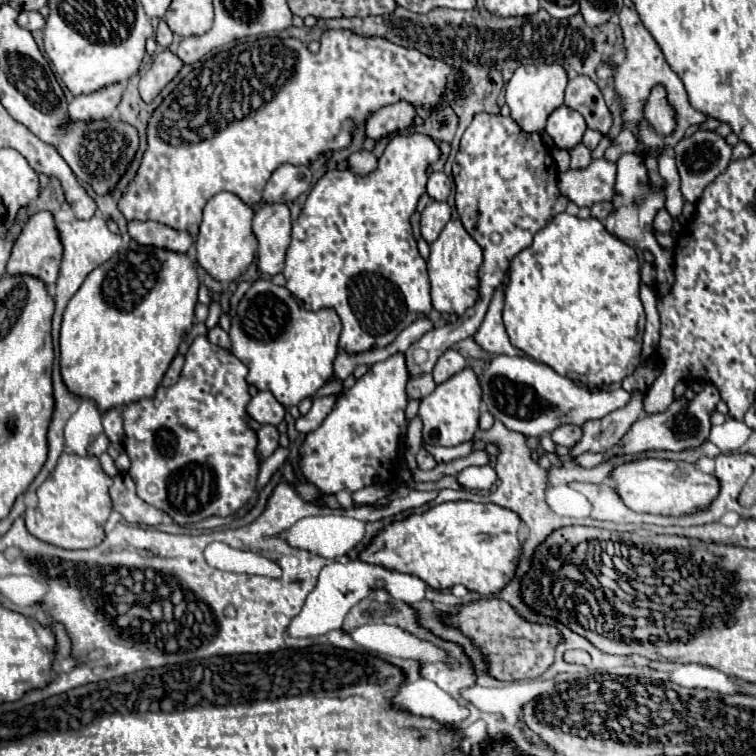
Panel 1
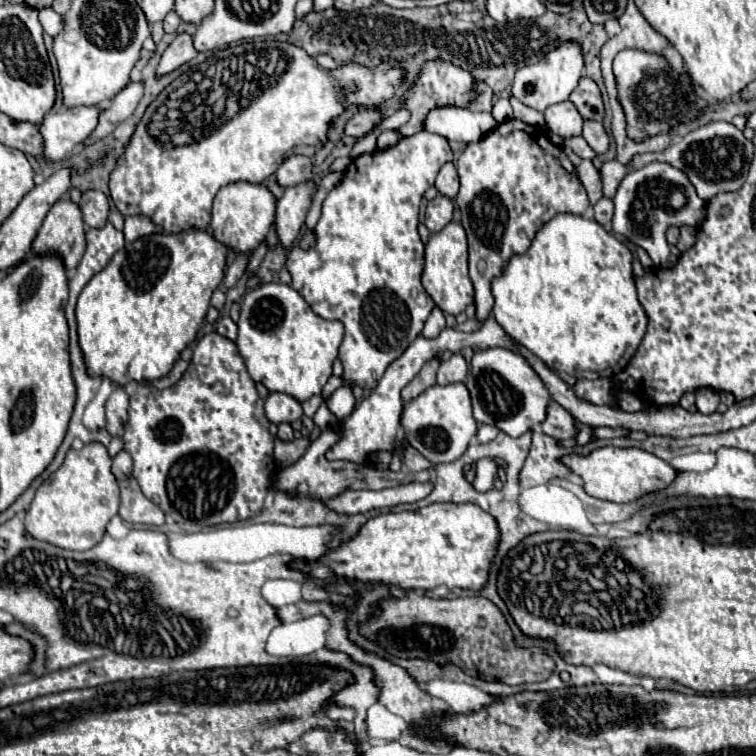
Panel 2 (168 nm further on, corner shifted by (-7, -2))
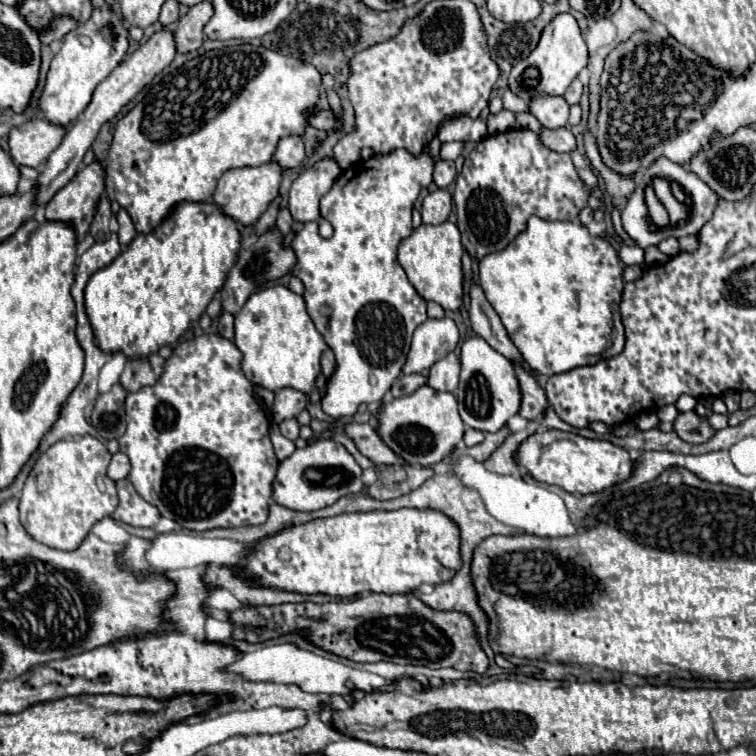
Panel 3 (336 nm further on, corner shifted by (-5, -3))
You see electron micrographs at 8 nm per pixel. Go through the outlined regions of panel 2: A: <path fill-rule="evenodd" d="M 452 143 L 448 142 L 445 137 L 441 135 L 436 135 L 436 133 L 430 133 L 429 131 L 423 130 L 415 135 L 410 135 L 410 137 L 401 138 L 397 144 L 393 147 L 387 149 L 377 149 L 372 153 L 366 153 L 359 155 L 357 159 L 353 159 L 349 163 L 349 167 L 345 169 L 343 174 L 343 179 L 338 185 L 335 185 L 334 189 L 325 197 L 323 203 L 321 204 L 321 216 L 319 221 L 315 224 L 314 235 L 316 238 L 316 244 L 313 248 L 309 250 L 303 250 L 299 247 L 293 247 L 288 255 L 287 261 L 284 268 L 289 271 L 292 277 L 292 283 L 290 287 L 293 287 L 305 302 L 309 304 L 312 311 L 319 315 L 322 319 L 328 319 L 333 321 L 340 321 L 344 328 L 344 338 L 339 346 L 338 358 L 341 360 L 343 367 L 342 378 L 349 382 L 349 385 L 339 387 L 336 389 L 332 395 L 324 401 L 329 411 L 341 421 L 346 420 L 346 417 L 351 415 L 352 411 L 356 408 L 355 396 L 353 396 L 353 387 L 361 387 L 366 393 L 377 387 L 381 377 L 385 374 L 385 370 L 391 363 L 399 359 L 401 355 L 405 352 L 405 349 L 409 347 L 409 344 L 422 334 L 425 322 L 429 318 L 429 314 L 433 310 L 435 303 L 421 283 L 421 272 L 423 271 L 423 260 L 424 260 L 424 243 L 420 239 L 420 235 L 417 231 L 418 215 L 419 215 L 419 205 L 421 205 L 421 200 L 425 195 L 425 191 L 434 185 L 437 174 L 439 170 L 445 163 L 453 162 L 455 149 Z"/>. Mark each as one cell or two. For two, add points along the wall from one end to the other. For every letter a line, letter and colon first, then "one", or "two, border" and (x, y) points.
A: one

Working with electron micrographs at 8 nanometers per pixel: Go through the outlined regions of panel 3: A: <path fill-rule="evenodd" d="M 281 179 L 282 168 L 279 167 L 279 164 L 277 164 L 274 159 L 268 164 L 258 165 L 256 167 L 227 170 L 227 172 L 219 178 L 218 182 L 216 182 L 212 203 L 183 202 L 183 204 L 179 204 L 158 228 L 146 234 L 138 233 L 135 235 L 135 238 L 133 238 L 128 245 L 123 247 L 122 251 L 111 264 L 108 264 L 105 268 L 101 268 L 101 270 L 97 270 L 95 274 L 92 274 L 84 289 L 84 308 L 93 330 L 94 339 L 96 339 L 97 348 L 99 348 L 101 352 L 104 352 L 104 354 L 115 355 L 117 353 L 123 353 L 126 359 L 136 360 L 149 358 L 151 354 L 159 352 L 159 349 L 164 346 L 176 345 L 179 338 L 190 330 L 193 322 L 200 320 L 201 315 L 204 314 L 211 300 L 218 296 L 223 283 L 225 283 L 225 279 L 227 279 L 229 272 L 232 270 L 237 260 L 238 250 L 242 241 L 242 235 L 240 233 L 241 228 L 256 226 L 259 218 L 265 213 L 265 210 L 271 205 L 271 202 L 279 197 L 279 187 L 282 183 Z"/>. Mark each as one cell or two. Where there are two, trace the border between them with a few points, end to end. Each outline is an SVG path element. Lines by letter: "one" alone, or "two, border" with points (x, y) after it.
A: two, border (212, 203), (226, 215), (240, 228)

